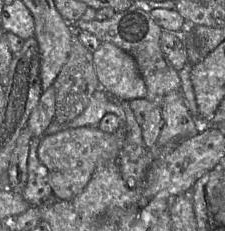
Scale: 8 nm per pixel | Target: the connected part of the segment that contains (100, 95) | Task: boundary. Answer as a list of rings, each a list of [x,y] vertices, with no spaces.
[[[99,88],[94,92],[88,106],[79,116],[66,123],[62,123],[62,124],[52,123],[45,131],[47,134],[50,135],[50,133],[52,132],[57,133],[71,128],[78,128],[83,126],[89,126],[89,127],[97,126],[100,120],[108,113],[114,113],[115,115],[119,116],[124,121],[124,126],[125,126],[124,109],[109,94],[107,94],[104,89]]]

